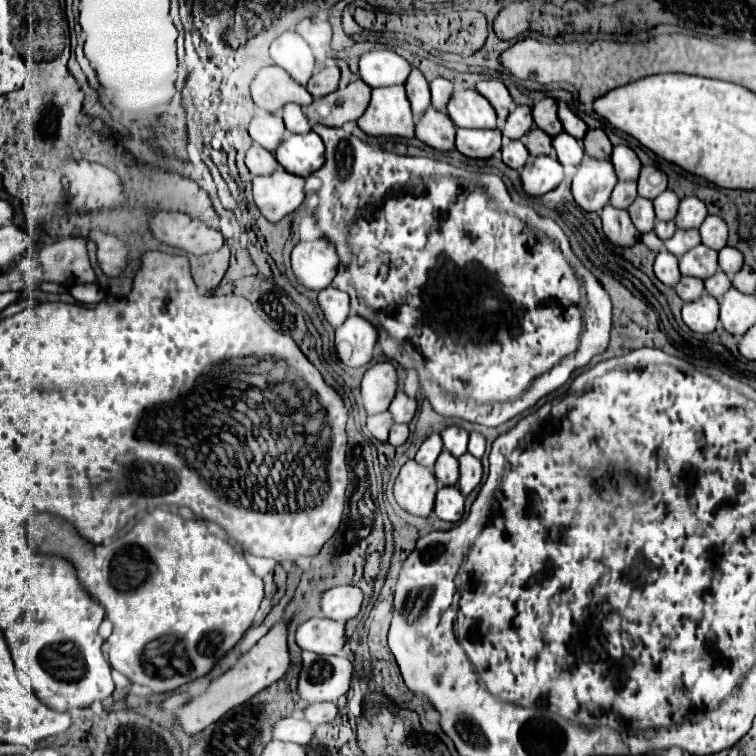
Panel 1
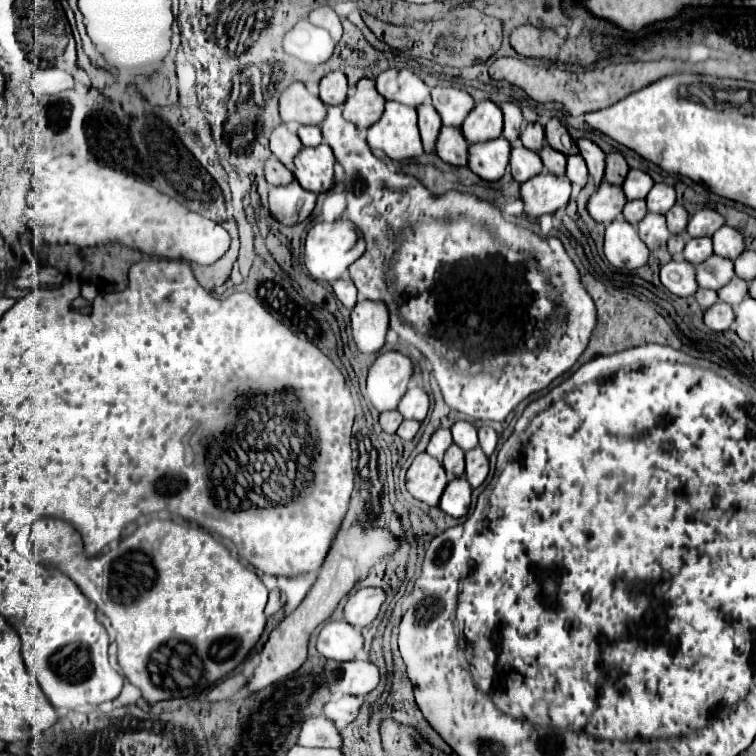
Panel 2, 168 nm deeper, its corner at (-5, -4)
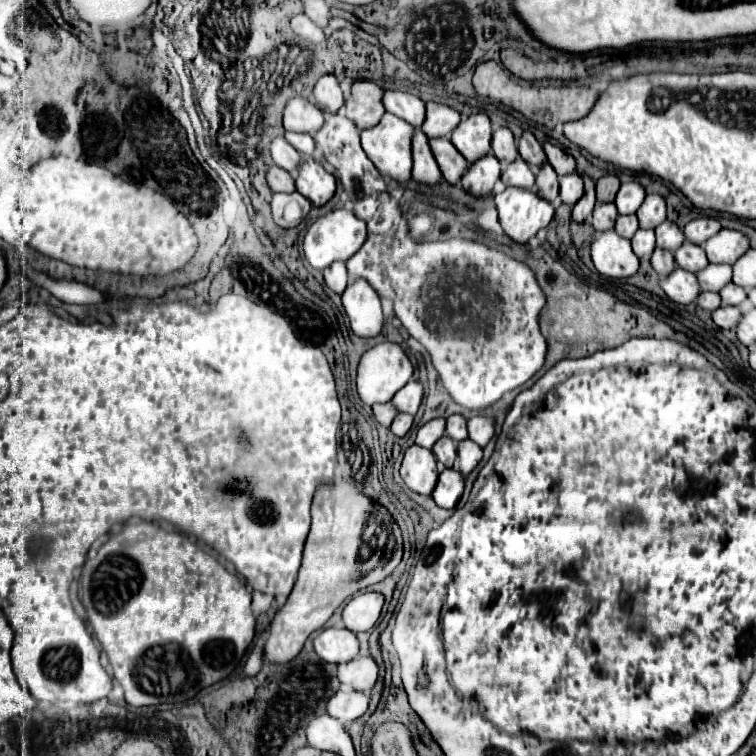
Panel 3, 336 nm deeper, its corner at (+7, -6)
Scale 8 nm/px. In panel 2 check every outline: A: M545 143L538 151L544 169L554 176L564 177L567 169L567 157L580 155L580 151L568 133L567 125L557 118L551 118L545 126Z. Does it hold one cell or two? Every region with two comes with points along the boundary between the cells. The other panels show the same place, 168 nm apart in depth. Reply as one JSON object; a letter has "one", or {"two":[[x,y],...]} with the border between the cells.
{"A":{"two":[[546,141],[557,151],[567,156]]}}

